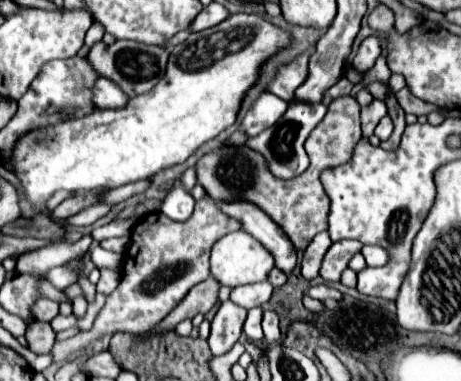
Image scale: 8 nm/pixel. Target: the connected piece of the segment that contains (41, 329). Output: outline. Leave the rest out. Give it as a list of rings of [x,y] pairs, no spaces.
[[[36,321],[26,329],[26,339],[28,339],[28,349],[34,353],[48,353],[52,349],[52,343],[56,339],[54,329],[50,323]]]

